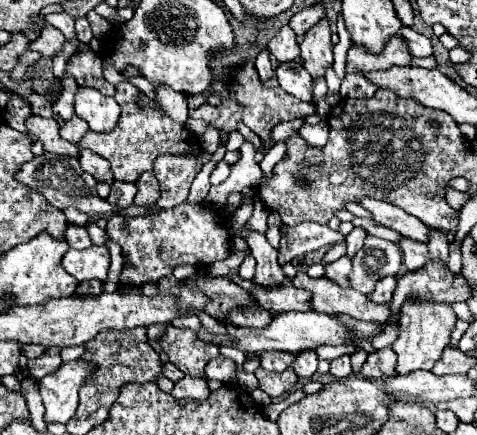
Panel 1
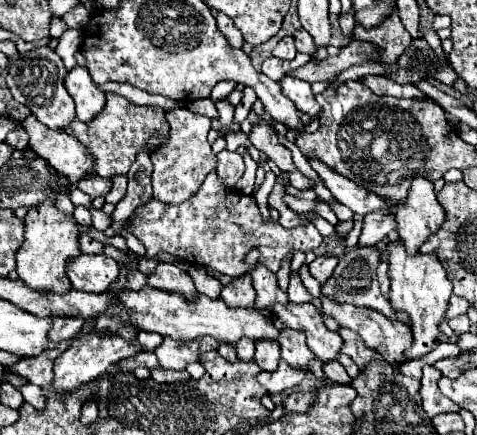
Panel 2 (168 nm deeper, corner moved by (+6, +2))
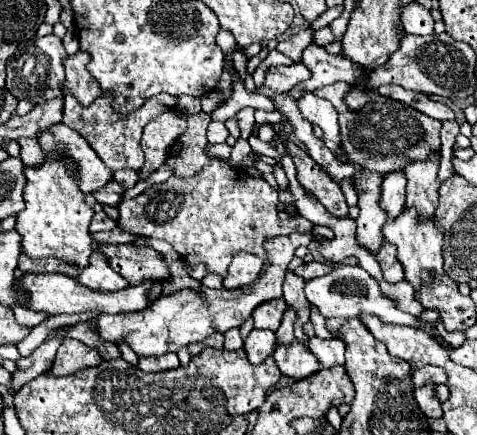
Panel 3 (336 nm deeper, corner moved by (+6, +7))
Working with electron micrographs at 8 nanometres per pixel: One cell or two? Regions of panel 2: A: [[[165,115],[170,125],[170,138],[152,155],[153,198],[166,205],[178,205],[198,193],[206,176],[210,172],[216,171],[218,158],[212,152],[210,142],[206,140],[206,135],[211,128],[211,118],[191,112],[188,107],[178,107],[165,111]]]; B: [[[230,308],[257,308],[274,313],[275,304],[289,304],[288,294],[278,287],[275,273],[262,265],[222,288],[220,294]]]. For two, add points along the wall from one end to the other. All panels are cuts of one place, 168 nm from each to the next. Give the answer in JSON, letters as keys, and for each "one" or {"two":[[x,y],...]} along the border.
{"A":"one","B":{"two":[[249,274],[255,291],[253,306]]}}

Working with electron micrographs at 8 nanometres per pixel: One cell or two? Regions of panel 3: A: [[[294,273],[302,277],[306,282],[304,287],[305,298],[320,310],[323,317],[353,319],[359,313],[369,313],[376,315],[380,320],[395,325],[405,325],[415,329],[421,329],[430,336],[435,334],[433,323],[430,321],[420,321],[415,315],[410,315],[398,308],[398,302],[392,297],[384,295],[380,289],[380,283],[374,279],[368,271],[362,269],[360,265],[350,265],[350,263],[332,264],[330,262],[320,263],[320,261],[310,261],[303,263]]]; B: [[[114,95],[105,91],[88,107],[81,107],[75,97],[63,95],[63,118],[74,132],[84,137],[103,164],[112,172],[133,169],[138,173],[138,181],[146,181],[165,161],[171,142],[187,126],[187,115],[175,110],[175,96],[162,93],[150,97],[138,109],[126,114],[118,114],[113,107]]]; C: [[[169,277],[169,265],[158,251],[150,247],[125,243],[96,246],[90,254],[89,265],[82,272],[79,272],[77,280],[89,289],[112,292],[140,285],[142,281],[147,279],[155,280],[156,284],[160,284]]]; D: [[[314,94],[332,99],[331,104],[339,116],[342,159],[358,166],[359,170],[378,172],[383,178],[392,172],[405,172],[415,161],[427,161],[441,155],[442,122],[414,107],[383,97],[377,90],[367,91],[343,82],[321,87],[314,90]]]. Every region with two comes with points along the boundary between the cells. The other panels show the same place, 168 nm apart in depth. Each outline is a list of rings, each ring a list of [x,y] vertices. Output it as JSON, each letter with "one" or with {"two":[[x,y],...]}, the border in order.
{"A":{"two":[[335,264],[326,274],[314,276],[306,282]]},"B":{"two":[[173,106],[160,112],[143,127],[139,142],[143,156],[142,165],[136,171]]},"C":{"two":[[95,249],[104,253],[109,264],[129,285]]},"D":{"two":[[354,87],[344,97],[345,103],[352,109],[367,102],[368,91]]}}

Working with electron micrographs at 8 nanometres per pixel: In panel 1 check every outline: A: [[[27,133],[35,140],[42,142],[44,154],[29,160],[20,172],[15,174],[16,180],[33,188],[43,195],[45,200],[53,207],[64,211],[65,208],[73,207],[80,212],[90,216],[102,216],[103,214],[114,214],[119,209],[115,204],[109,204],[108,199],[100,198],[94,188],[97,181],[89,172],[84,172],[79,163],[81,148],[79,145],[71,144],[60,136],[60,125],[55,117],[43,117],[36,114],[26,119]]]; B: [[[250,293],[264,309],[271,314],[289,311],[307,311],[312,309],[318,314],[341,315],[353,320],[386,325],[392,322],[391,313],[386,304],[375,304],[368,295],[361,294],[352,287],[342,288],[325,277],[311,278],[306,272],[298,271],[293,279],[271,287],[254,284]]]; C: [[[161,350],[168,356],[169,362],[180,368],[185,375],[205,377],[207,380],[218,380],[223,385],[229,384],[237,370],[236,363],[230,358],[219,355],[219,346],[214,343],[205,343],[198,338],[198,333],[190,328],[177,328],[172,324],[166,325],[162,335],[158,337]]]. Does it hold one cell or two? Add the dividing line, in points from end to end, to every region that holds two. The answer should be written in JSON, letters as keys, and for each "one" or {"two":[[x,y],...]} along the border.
{"A":{"two":[[44,151],[57,155],[75,156],[78,159]]},"B":{"two":[[288,281],[297,287],[306,289],[310,293],[311,308]]},"C":{"two":[[219,355],[213,357],[204,366],[204,375]]}}

